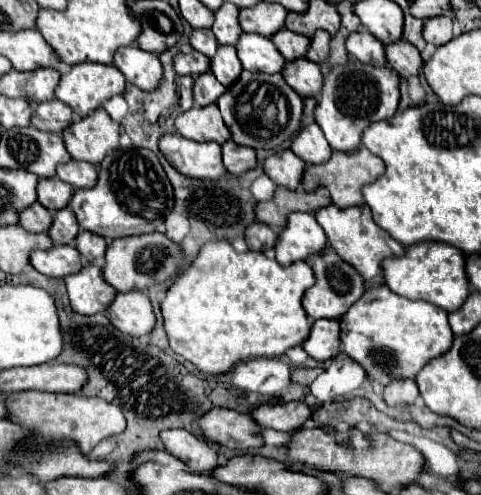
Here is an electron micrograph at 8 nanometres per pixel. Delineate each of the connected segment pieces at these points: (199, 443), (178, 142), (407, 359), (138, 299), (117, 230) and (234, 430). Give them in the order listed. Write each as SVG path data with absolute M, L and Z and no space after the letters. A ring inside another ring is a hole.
M170 429L162 431L160 439L164 443L164 449L170 451L176 459L186 463L196 475L210 473L214 467L220 465L218 453L200 437L194 437L192 433L184 429Z
M168 133L160 141L160 151L168 163L186 177L218 181L228 175L222 163L222 149L218 143L194 143L178 133Z
M388 287L366 289L362 299L340 317L340 329L344 353L360 363L368 377L380 385L388 385L394 379L416 379L418 371L434 357L448 353L454 341L446 309L428 301L398 297Z
M142 291L118 293L110 309L106 309L106 317L116 329L138 339L148 337L156 325L152 303Z
M132 147L108 153L102 165L98 165L98 185L94 189L76 191L70 199L70 207L82 229L112 241L156 231L172 211L174 195L158 157L150 149Z
M214 407L198 417L198 427L208 441L230 449L252 449L264 443L250 415L224 407Z

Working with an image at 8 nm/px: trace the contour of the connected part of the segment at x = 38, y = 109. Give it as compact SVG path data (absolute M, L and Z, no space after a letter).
M50 101L42 105L34 105L32 125L40 131L48 133L62 133L66 127L72 125L72 109L66 107L62 101Z

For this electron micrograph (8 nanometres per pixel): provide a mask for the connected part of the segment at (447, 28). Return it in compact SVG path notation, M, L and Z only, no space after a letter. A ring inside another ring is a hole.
M442 15L442 17L434 17L434 19L426 21L422 33L424 33L426 43L434 43L436 47L446 45L454 37L452 35L452 17Z

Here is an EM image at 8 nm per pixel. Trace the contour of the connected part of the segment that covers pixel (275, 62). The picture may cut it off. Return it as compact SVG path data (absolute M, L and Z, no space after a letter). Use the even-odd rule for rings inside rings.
M242 33L238 45L238 59L242 61L242 67L252 73L282 73L286 59L282 53L276 49L276 45L262 35L254 33Z

